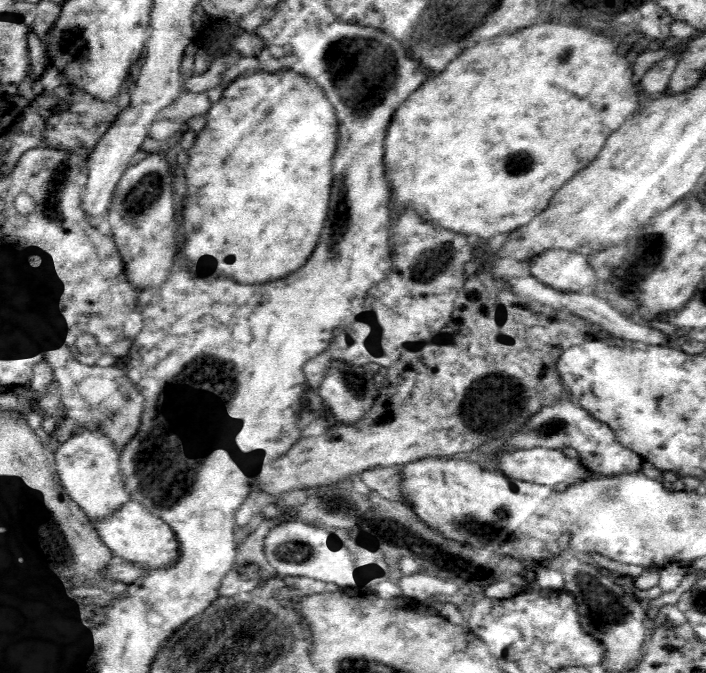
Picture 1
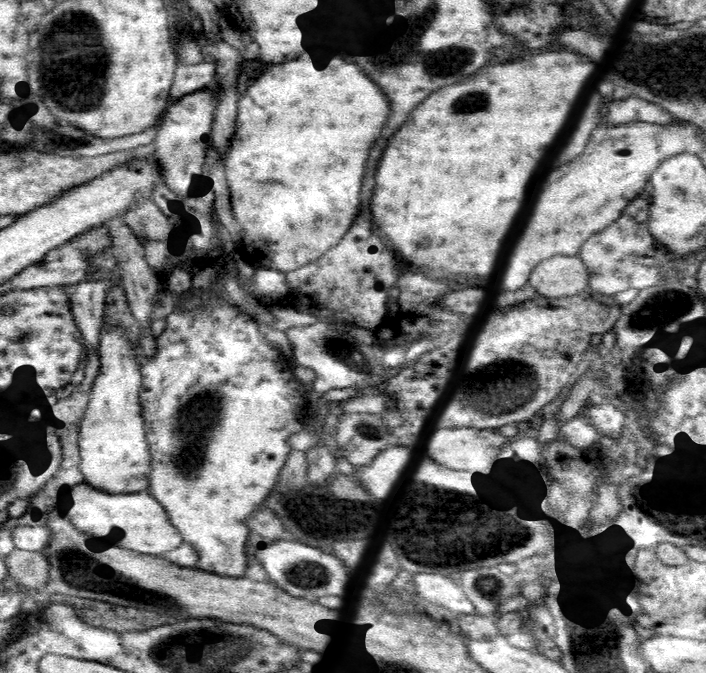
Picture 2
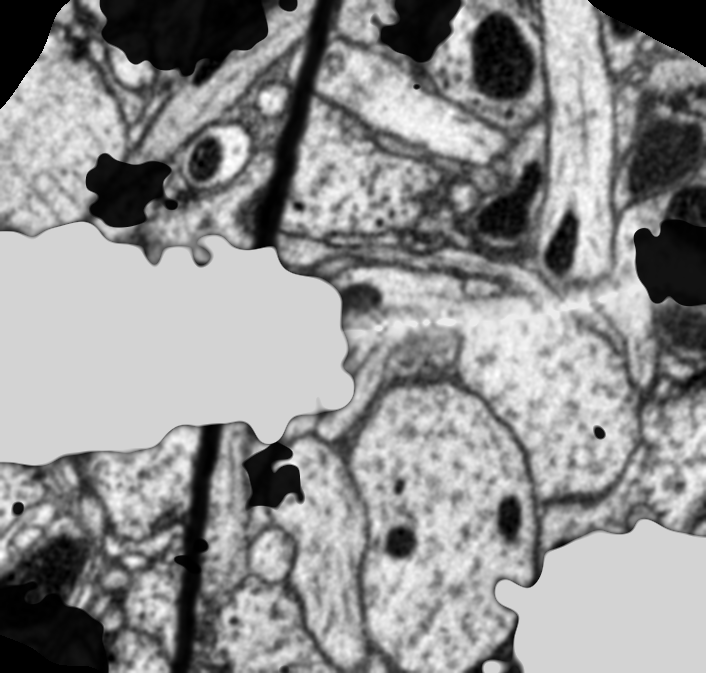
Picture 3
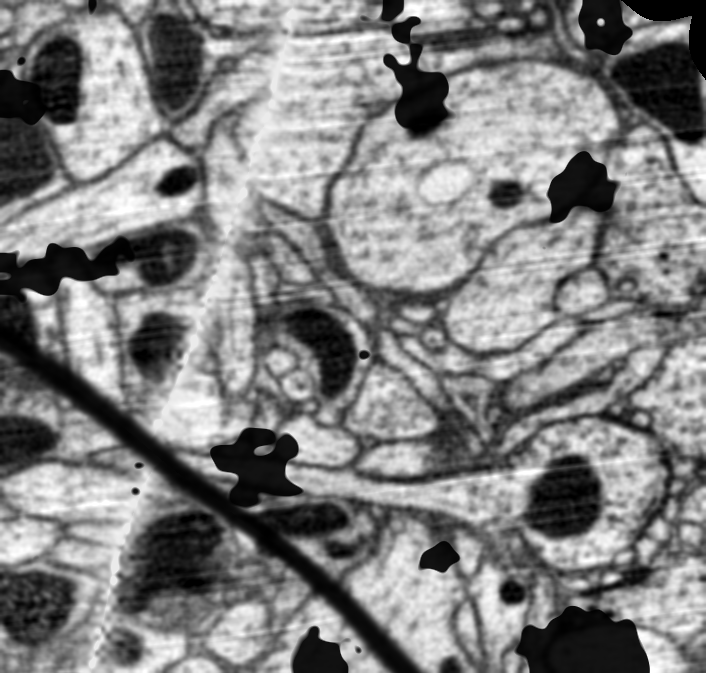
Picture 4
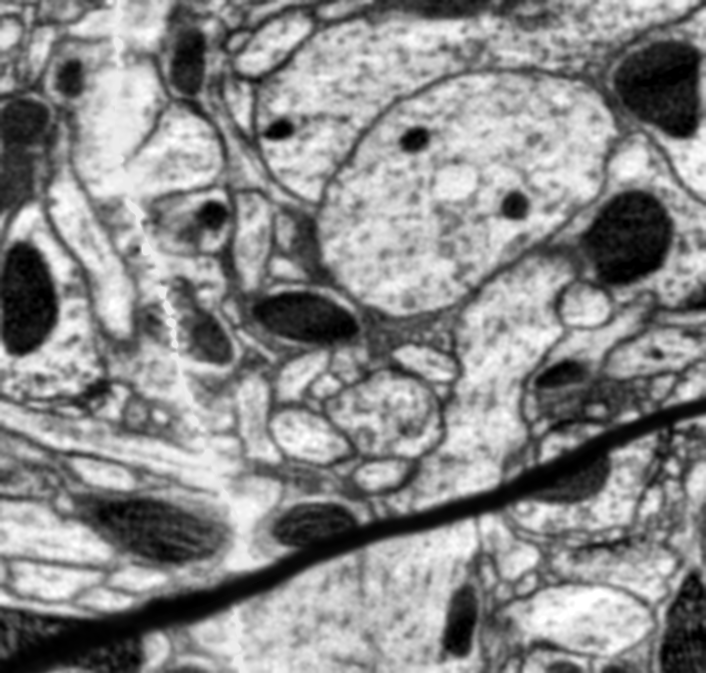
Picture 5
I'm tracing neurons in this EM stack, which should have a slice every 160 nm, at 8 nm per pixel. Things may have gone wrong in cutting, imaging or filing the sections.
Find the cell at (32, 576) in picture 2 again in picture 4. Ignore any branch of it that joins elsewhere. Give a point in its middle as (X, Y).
(85, 557)

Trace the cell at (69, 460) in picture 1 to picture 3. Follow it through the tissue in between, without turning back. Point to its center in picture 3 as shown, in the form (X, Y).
(381, 96)

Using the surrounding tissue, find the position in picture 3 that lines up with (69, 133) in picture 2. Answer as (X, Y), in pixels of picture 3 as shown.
(655, 187)

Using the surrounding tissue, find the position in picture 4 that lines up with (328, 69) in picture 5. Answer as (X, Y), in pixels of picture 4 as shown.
(322, 70)

